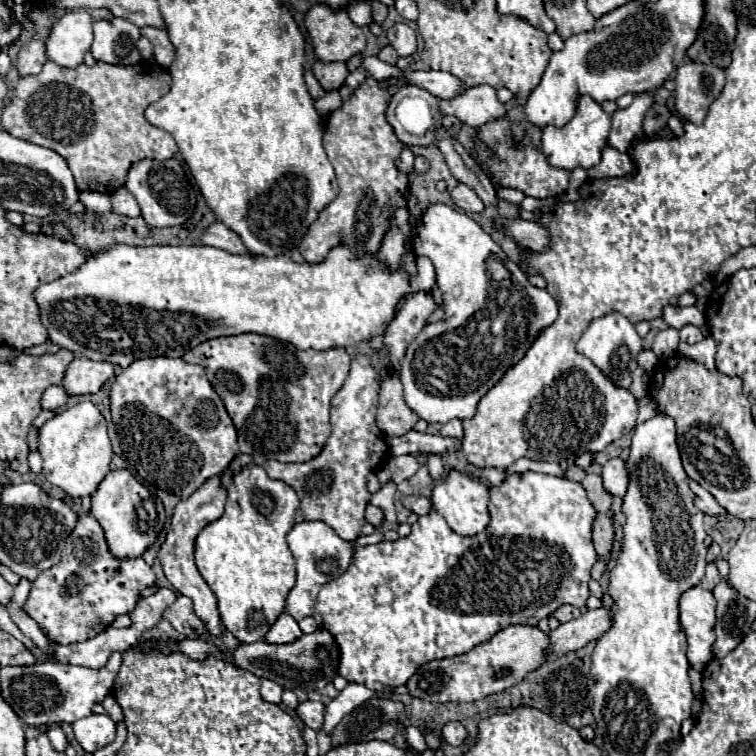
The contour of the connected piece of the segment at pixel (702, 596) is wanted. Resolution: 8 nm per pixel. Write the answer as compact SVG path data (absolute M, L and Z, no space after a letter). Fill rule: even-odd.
M690 587L680 597L680 623L688 639L688 661L702 671L712 659L712 643L716 641L716 599L712 591Z

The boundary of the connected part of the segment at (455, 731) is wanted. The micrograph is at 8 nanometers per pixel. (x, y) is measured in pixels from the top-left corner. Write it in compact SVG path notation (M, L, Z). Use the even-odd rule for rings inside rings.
M450 721L442 727L442 741L448 745L462 745L466 735L468 733L460 721Z

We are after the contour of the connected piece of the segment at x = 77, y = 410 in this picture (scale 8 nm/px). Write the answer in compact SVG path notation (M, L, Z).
M92 401L76 403L74 407L68 407L46 421L38 429L38 451L44 459L46 479L52 485L64 489L70 497L92 495L108 475L114 455L106 431L106 421Z

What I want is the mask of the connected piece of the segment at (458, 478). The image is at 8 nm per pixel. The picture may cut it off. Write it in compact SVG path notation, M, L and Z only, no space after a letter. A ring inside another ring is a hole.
M452 469L442 483L438 483L432 491L432 505L434 511L438 511L450 525L452 531L456 531L458 535L476 535L480 531L486 529L486 525L490 523L490 515L488 515L488 501L490 501L490 485L478 479L472 479L472 475Z

